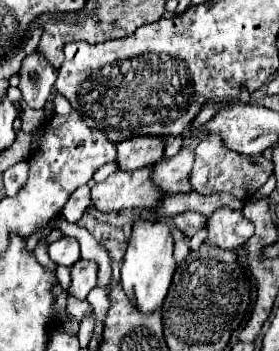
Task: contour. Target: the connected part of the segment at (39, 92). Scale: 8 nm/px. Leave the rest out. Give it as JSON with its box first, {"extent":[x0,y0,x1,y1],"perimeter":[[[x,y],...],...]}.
{"extent":[19,54,57,110],"perimeter":[[[31,54],[29,58],[23,60],[19,76],[21,76],[19,90],[23,92],[23,100],[27,102],[27,106],[35,110],[43,110],[51,94],[51,88],[55,84],[57,70],[37,54]]]}

